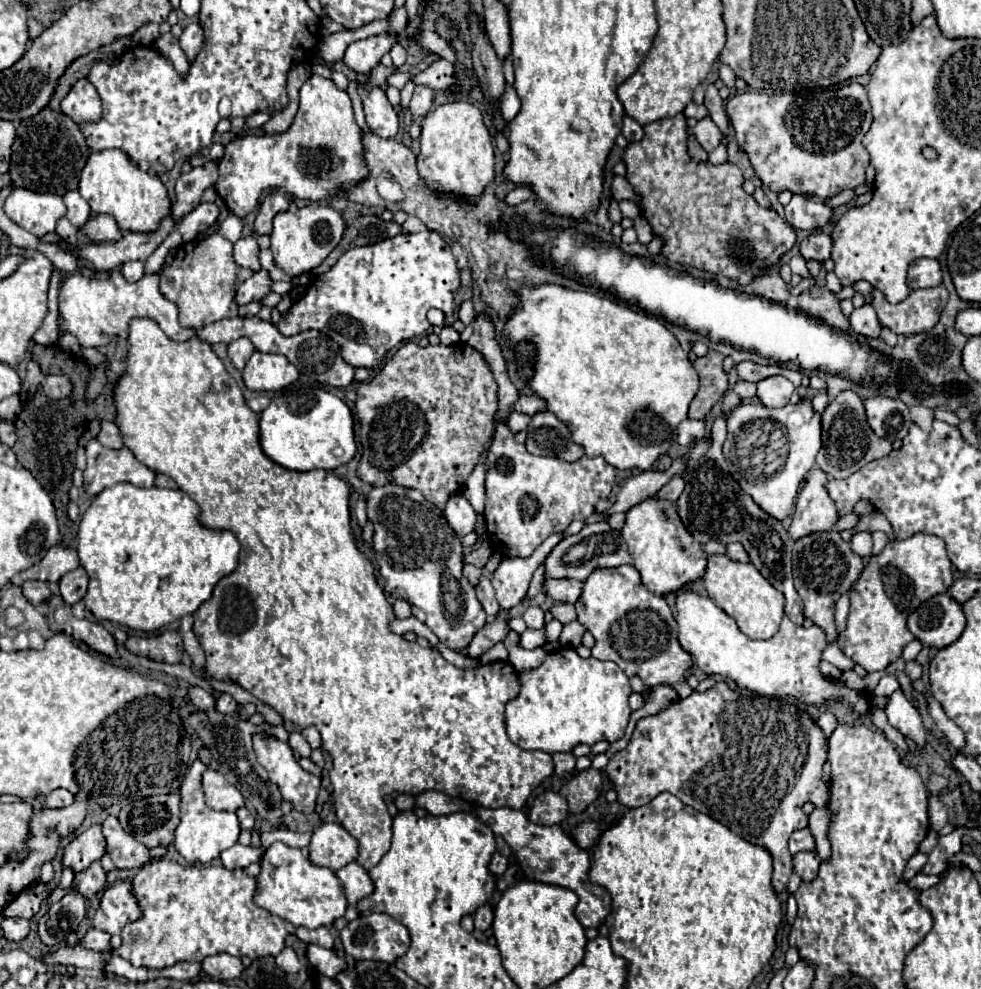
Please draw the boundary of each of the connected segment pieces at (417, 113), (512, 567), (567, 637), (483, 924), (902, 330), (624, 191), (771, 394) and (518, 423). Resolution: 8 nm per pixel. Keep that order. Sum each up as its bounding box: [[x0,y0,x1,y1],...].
[[410,86,434,120],[491,534,562,612],[560,620,584,648],[474,904,492,930],[872,286,948,336],[612,176,638,202],[758,376,794,408],[508,412,530,432]]

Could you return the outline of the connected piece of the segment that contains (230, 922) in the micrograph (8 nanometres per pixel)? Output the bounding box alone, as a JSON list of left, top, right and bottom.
[110,858,294,970]

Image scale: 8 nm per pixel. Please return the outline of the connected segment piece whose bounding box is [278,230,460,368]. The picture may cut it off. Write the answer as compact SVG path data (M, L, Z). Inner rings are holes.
M424 230L424 232L418 232L418 234L398 234L398 236L388 238L388 240L384 240L384 242L370 244L370 246L360 246L360 248L352 248L352 250L344 252L344 254L340 256L340 260L338 260L326 274L322 274L322 276L318 276L316 280L312 280L312 284L306 288L306 292L292 304L292 308L290 308L288 314L286 314L286 318L278 322L278 330L280 330L284 336L294 336L294 334L298 334L298 332L312 330L312 328L314 328L314 330L320 330L320 332L328 334L330 338L334 338L334 340L342 346L342 358L344 358L350 366L354 366L354 368L378 368L378 366L382 364L384 354L386 354L388 350L392 350L392 348L394 348L396 344L400 344L400 342L408 342L408 340L412 340L412 338L416 338L416 336L422 336L422 334L430 328L430 322L428 322L428 318L426 318L426 314L428 314L430 308L440 308L440 310L444 310L446 314L452 314L452 312L454 312L454 292L456 292L458 286L460 286L460 268L458 268L458 262L456 262L456 258L454 258L450 246L448 246L436 232Z

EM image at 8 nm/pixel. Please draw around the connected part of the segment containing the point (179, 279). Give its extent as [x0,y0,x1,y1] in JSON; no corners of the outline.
[160,232,238,330]

